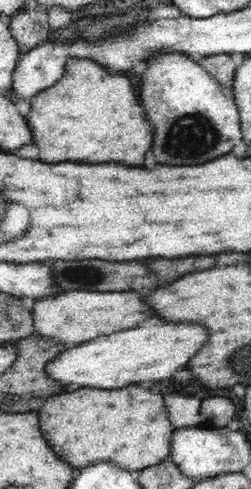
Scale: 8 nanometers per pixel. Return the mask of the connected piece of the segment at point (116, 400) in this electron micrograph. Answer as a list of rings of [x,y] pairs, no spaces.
[[[137,384],[126,385],[125,389],[77,389],[73,393],[51,394],[38,411],[39,427],[53,451],[77,471],[99,461],[115,463],[118,468],[138,473],[141,469],[164,462],[169,458],[170,441],[177,430],[167,419],[167,409],[161,393],[151,393]]]

